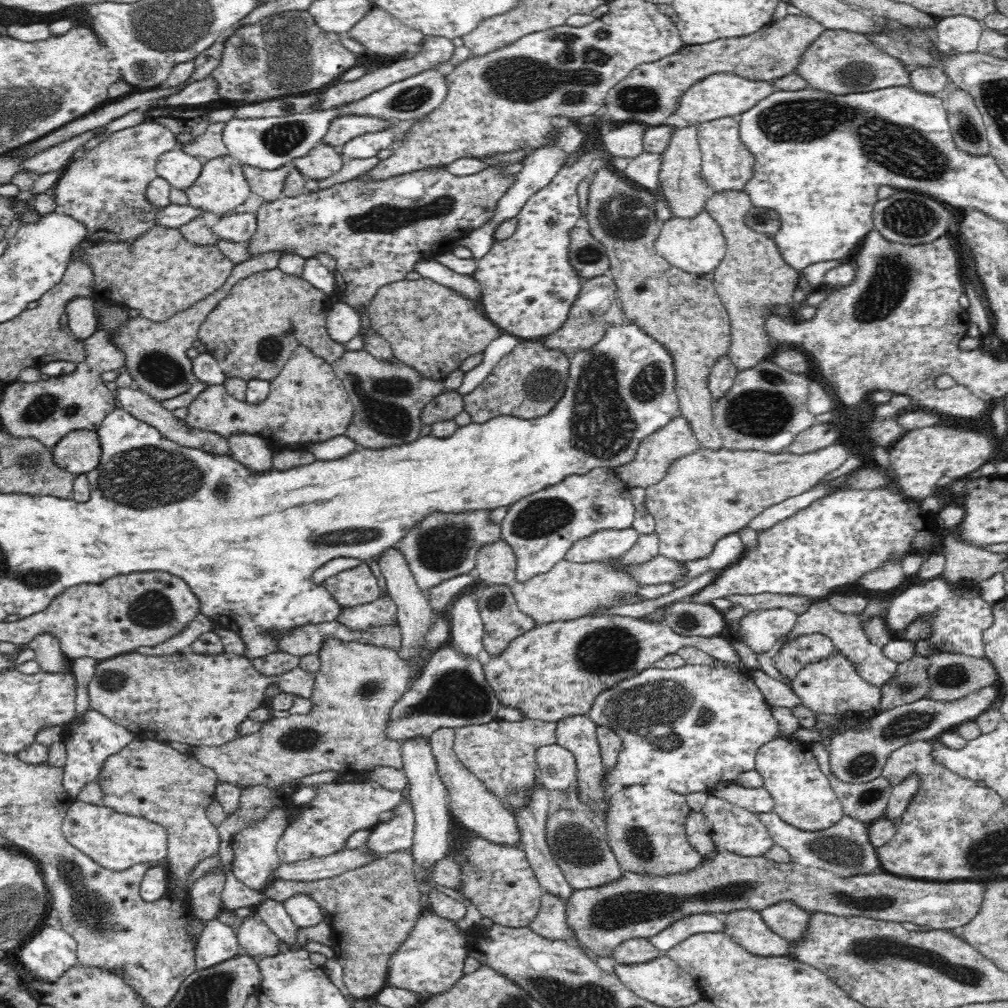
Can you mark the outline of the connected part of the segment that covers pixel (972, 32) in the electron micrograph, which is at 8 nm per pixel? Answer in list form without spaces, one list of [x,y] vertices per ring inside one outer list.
[[[962,15],[940,18],[935,26],[937,40],[956,54],[980,50],[983,28],[981,21]]]

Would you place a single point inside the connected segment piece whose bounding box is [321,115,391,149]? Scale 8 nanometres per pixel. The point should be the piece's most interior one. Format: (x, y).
(342, 129)

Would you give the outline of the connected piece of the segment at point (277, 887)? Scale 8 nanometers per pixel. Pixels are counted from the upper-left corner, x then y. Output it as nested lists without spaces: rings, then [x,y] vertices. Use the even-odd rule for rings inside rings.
[[[404,848],[388,852],[372,864],[358,867],[322,880],[276,880],[263,893],[284,902],[292,895],[310,895],[330,915],[329,923],[336,940],[333,956],[343,966],[343,980],[350,996],[374,998],[386,985],[388,962],[392,952],[408,938],[416,924],[420,905],[419,871],[413,850]]]

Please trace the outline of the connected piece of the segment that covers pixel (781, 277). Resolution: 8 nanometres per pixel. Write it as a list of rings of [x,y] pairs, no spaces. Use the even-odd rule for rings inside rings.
[[[743,190],[715,192],[705,206],[705,211],[721,226],[728,243],[725,257],[713,270],[713,283],[729,314],[731,345],[728,355],[737,371],[748,370],[768,359],[770,336],[764,326],[764,320],[766,316],[770,316],[770,309],[764,308],[795,303],[793,292],[800,277],[800,274],[784,262],[772,239],[750,229],[744,223],[744,216],[752,207],[750,197]]]

